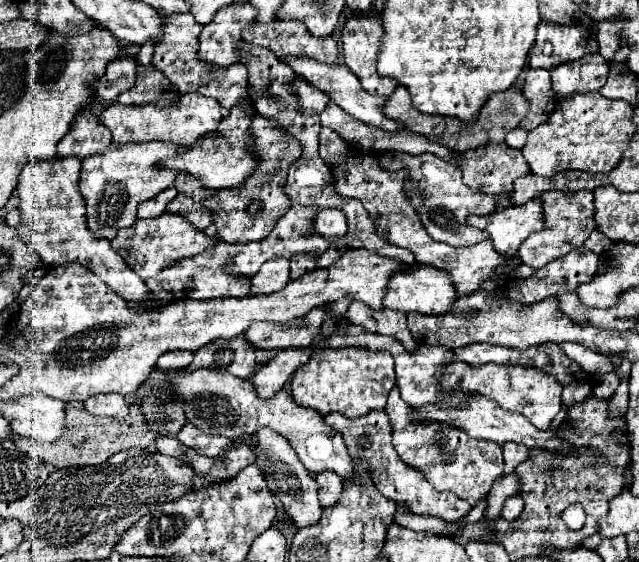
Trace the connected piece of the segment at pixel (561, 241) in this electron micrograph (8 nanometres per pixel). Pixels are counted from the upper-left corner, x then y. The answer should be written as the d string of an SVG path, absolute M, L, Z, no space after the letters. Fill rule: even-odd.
M579 190L577 194L565 194L565 192L545 192L539 196L543 204L545 214L545 230L539 230L537 234L531 234L519 248L517 256L523 264L531 268L543 268L547 262L567 254L569 250L581 246L589 234L595 230L593 222L593 194L587 190Z

